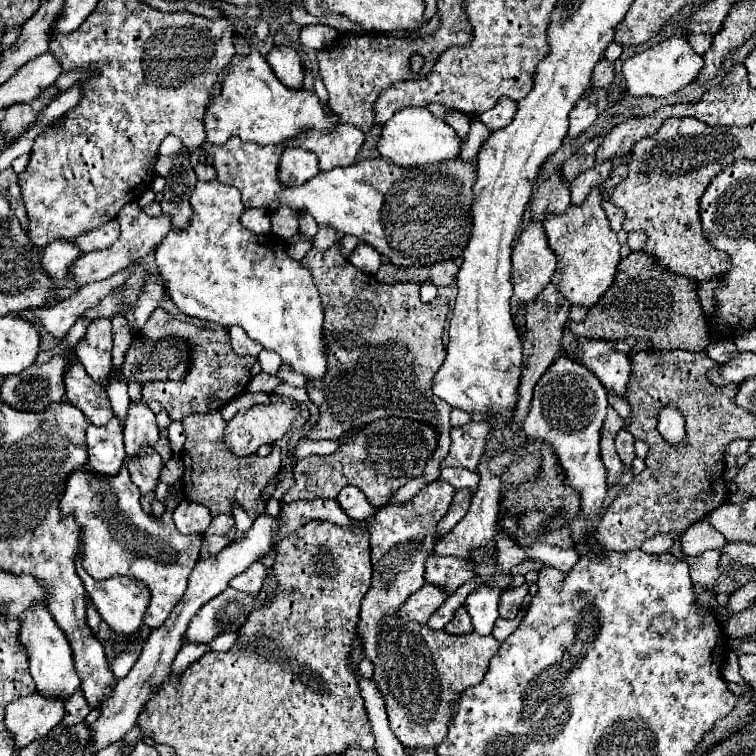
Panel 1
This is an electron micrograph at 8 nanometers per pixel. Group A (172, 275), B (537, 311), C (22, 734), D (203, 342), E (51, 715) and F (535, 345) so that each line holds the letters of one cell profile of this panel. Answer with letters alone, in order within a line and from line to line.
A
B F
C E
D

